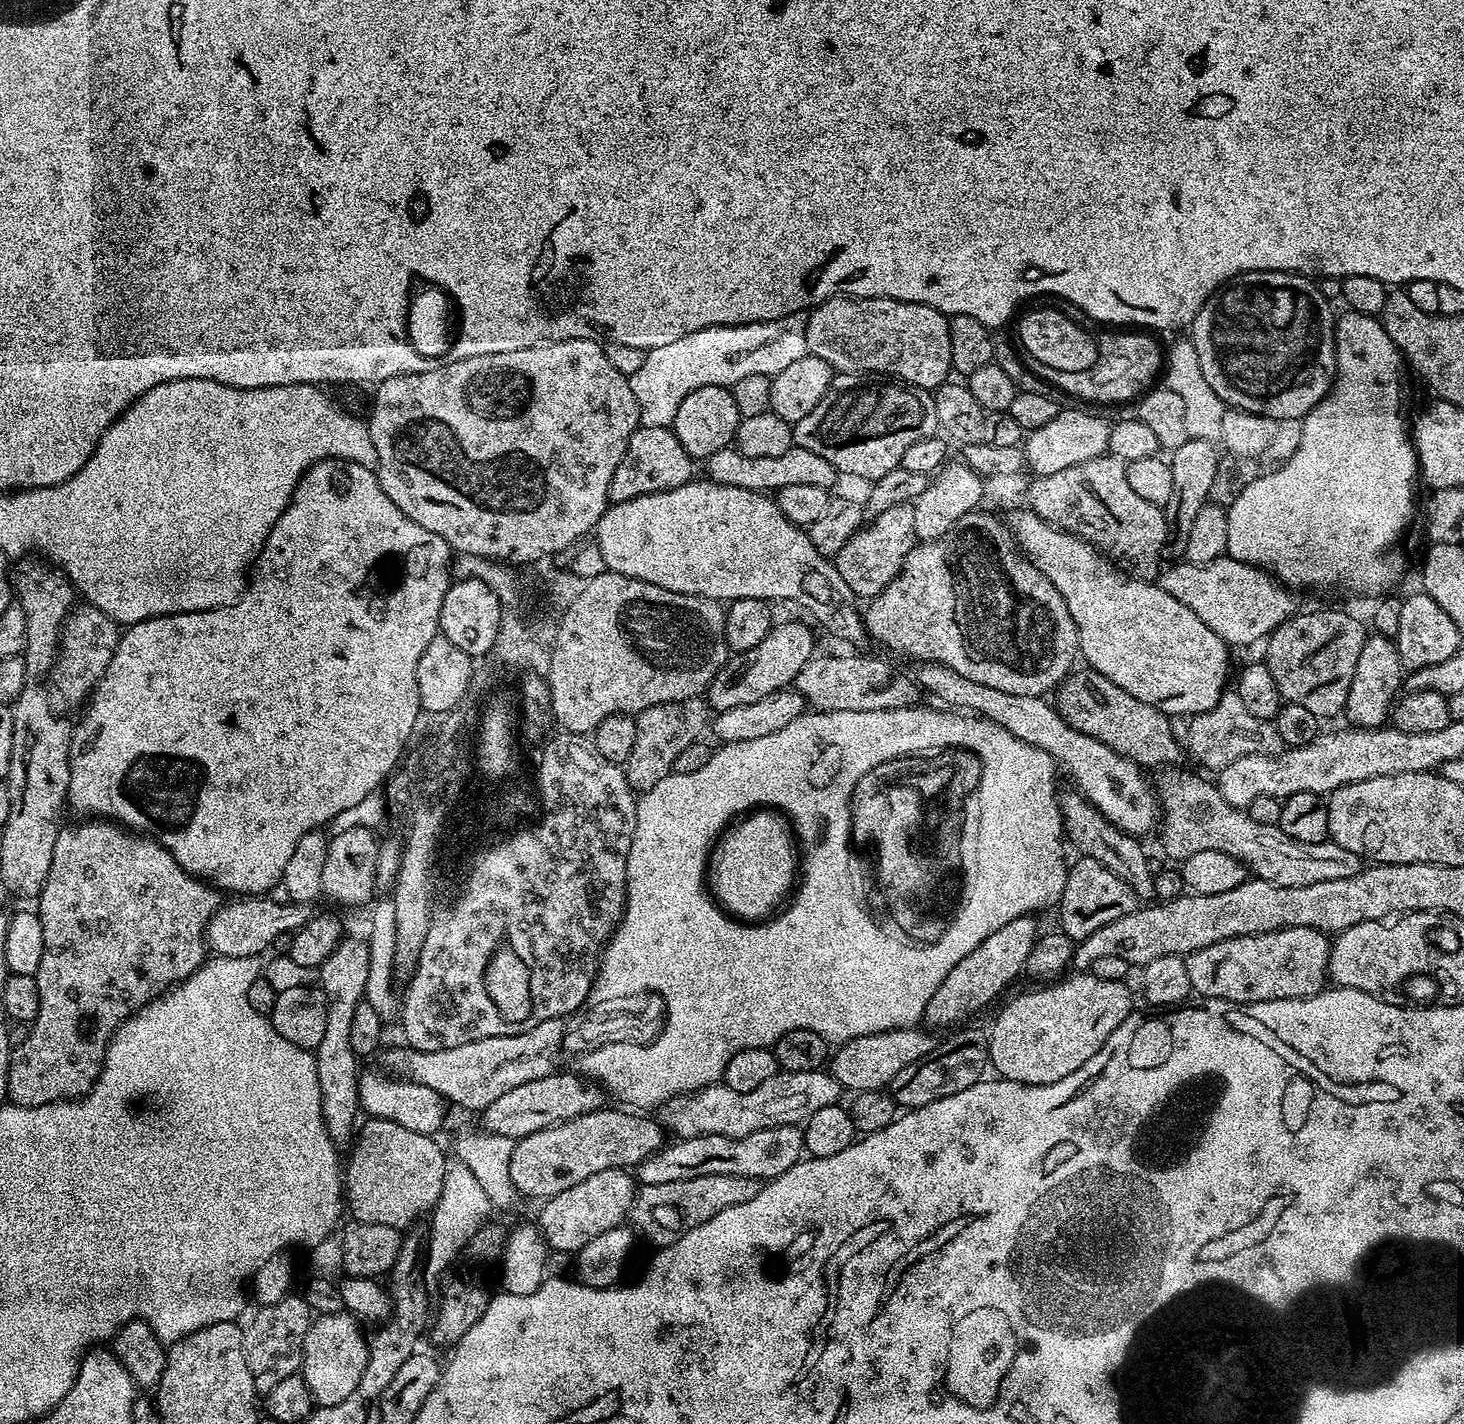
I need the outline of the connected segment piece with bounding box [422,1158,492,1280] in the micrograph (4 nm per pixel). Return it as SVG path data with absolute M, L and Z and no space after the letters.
M451 1159L444 1168L442 1193L430 1213L430 1232L426 1236L423 1273L432 1280L446 1271L452 1262L465 1251L465 1247L474 1232L487 1221L492 1207L488 1196L477 1181L474 1173L464 1162Z

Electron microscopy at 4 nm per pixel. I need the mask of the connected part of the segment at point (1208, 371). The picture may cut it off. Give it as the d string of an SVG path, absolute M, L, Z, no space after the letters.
M1243 272L1234 280L1217 288L1216 293L1209 298L1198 310L1190 325L1190 339L1194 350L1198 350L1198 362L1202 366L1202 378L1206 378L1207 385L1214 394L1221 399L1221 402L1232 410L1242 412L1253 412L1259 416L1265 416L1277 422L1283 420L1303 421L1311 408L1320 403L1328 395L1333 387L1333 376L1336 370L1336 326L1334 315L1332 316L1333 305L1319 290L1309 277L1301 276L1294 272Z

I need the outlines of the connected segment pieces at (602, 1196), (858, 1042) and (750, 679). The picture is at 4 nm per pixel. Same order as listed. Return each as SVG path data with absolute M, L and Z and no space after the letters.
M627 1168L599 1171L582 1182L575 1183L568 1190L554 1194L539 1206L540 1224L538 1231L544 1237L545 1245L556 1252L579 1252L586 1242L606 1234L606 1230L621 1227L629 1219L632 1203L636 1197L638 1181Z
M920 1026L910 1028L892 1028L889 1032L878 1034L866 1034L853 1040L845 1040L839 1045L840 1048L831 1053L830 1071L833 1078L840 1084L841 1089L849 1093L869 1092L879 1088L887 1089L892 1079L898 1074L898 1070L910 1066L910 1062L918 1062L930 1050L937 1046L937 1037L932 1037L931 1031Z
M788 620L785 624L777 623L770 630L770 634L766 634L766 638L762 638L762 642L758 642L758 646L754 646L754 650L729 655L728 660L722 666L722 670L718 670L718 674L710 682L706 693L709 705L716 712L725 712L726 710L734 710L736 706L750 706L750 702L758 702L762 698L766 698L766 694L781 692L795 681L796 676L802 670L802 666L806 666L806 662L812 659L817 651L815 648L816 636L802 621Z

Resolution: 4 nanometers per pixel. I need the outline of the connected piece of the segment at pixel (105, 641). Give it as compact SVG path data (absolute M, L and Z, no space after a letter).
M91 606L80 607L73 607L72 614L64 625L60 636L61 646L50 673L50 681L52 680L57 692L55 695L60 695L72 704L78 703L83 696L85 699L96 687L106 666L110 666L110 658L114 658L114 650L118 650L122 635L121 625L102 614L102 610Z

